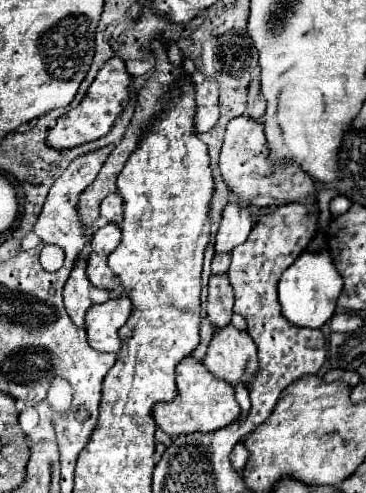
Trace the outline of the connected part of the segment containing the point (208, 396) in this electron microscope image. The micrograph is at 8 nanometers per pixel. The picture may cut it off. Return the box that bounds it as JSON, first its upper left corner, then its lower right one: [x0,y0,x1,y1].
[152,358,240,436]

